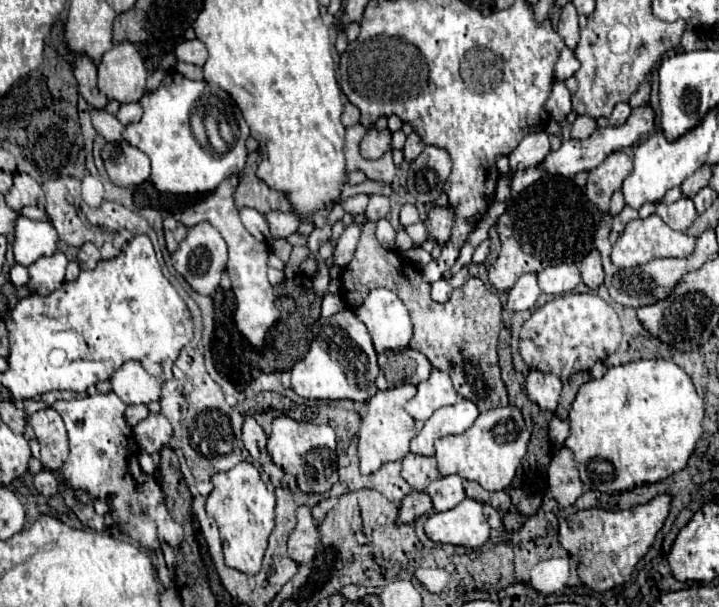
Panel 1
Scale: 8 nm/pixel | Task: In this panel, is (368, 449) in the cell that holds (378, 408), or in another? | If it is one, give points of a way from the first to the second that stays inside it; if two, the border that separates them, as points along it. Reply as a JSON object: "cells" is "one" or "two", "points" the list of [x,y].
{"cells":"one","points":[[386,426]]}

